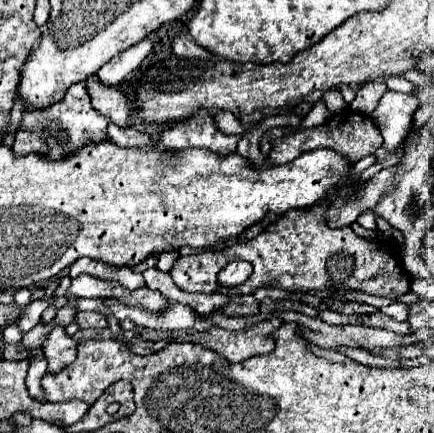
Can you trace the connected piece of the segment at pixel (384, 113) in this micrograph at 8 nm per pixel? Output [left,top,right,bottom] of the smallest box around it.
[370,92,418,150]

